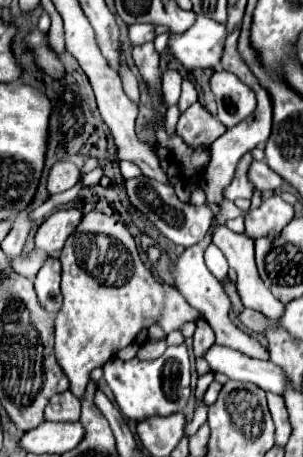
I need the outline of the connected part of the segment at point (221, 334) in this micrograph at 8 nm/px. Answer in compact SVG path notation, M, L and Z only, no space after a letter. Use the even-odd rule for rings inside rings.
M211 226L209 232L205 234L205 238L203 238L199 244L187 248L187 250L181 254L181 258L179 258L175 264L171 264L171 272L173 272L173 278L175 278L175 282L177 282L177 290L183 294L183 298L185 298L193 308L197 308L199 312L205 314L205 320L207 320L209 326L213 328L219 346L235 348L237 352L243 352L245 356L251 356L251 358L257 358L257 360L269 360L267 348L261 346L261 342L259 342L255 336L251 336L251 334L245 332L243 328L237 328L237 326L231 322L231 318L229 318L229 314L227 314L227 310L231 308L231 302L229 302L229 298L227 298L223 286L219 284L219 280L207 270L207 266L205 266L205 262L203 262L203 252L205 252L205 248L211 244L211 232L213 232L213 230L215 230L215 228Z

